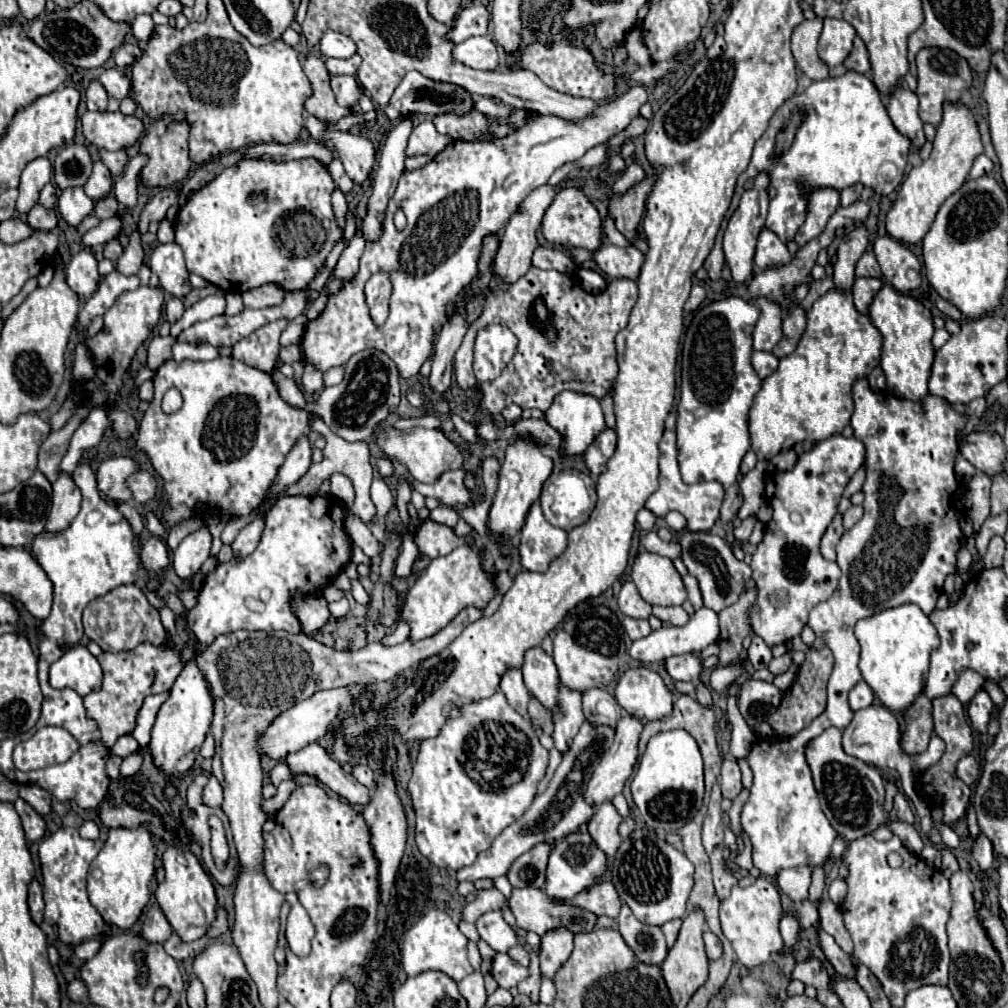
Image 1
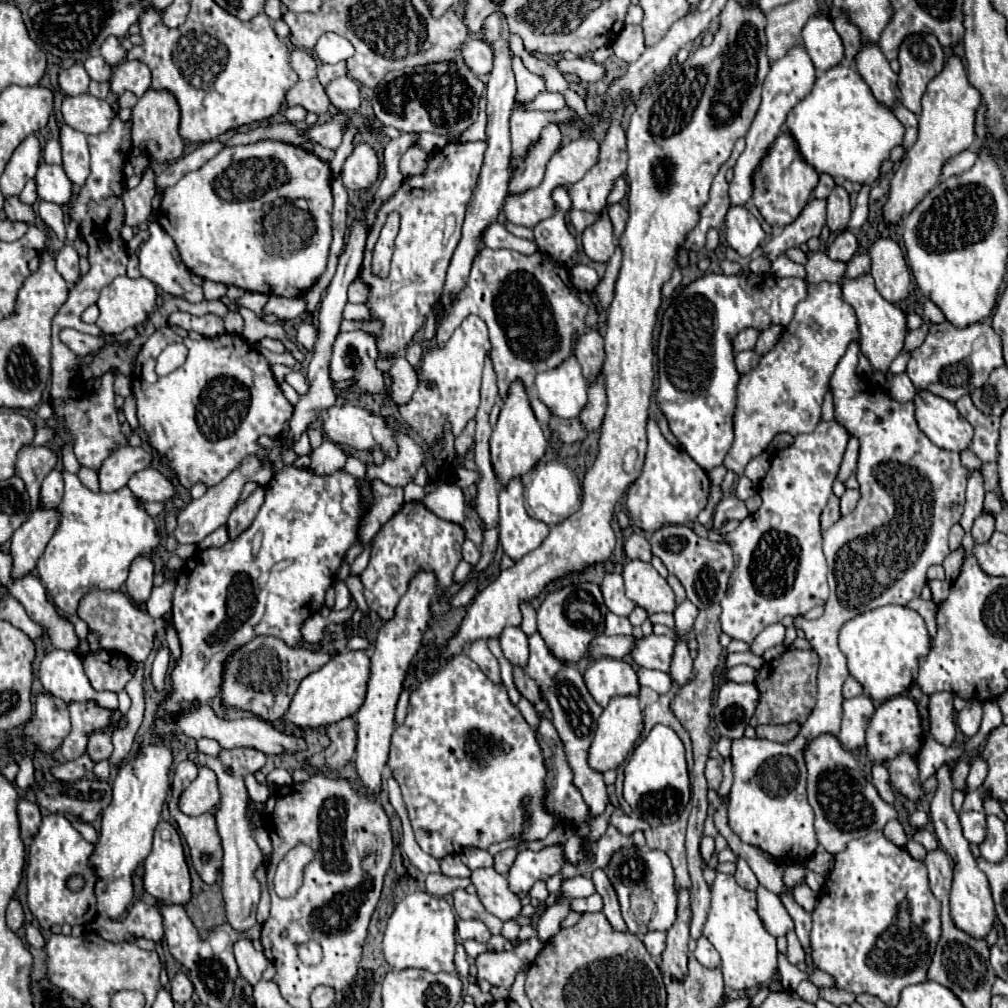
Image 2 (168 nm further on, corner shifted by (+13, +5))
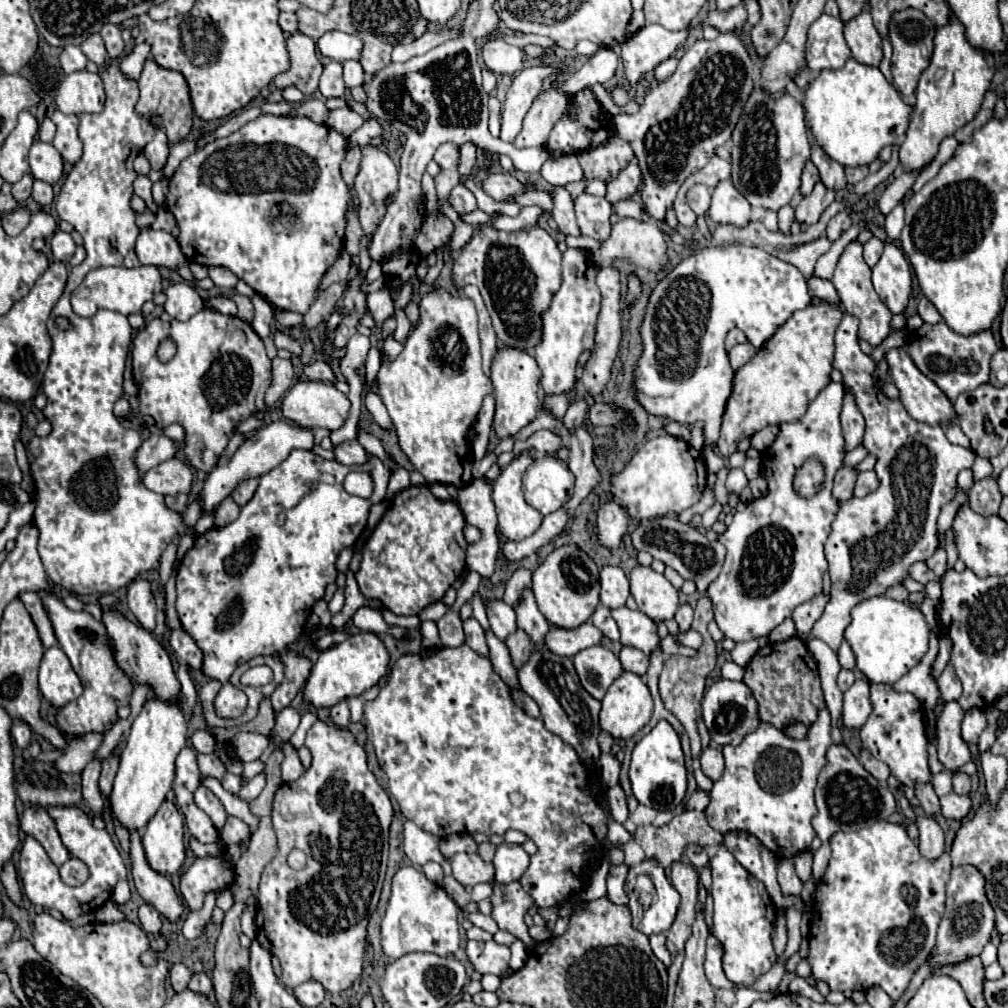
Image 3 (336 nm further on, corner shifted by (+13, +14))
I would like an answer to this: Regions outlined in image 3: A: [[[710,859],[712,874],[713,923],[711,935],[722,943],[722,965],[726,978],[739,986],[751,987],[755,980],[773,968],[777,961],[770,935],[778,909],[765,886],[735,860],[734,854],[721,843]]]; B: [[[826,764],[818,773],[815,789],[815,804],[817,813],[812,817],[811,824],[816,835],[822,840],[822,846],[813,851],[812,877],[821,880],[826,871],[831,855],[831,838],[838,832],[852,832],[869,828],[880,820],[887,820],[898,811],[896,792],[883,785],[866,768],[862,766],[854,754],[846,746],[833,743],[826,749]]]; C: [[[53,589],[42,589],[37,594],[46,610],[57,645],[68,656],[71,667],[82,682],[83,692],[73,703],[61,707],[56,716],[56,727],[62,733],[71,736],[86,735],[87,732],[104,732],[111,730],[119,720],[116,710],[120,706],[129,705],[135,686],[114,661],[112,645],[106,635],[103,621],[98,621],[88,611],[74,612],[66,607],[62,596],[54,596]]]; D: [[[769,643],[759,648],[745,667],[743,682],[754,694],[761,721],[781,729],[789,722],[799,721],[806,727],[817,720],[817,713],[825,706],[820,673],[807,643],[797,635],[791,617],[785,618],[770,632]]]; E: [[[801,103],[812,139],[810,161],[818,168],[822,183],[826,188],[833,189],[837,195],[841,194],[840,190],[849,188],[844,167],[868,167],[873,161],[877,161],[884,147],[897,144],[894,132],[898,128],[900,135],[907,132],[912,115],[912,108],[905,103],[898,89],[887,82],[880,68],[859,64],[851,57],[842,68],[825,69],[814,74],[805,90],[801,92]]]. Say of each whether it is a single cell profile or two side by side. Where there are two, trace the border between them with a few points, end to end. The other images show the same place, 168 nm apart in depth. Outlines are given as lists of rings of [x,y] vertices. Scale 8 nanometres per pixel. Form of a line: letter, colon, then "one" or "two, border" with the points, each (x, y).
A: one
B: one
C: one
D: two, border (796, 635), (788, 639), (769, 643)
E: two, border (812, 142), (828, 155), (843, 167)

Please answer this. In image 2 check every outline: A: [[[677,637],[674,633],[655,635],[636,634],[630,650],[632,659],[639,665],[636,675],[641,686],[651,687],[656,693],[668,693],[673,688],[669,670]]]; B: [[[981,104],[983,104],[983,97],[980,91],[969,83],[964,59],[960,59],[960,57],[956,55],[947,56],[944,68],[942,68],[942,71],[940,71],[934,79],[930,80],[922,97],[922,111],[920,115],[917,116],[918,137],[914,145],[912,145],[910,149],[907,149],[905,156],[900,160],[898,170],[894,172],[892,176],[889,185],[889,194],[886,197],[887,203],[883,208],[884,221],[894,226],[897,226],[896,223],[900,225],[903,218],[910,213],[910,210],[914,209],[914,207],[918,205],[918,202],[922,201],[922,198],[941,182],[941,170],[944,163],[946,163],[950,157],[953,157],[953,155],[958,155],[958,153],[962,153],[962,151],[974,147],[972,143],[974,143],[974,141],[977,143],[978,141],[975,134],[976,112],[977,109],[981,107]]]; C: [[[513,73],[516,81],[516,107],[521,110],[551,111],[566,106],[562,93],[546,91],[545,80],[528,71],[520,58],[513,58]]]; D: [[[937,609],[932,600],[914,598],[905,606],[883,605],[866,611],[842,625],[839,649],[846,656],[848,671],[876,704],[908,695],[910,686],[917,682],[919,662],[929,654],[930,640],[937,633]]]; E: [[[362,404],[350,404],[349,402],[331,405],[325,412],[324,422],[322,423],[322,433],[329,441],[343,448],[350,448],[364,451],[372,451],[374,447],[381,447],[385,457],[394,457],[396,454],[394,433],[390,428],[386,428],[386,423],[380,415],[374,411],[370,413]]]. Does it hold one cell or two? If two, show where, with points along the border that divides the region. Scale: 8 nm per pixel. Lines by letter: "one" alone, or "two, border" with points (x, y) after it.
A: two, border (639, 666), (654, 669), (668, 672)
B: one
C: two, border (545, 90), (532, 100), (518, 106)
D: two, border (904, 606), (911, 608), (923, 620), (927, 633), (931, 637)
E: one

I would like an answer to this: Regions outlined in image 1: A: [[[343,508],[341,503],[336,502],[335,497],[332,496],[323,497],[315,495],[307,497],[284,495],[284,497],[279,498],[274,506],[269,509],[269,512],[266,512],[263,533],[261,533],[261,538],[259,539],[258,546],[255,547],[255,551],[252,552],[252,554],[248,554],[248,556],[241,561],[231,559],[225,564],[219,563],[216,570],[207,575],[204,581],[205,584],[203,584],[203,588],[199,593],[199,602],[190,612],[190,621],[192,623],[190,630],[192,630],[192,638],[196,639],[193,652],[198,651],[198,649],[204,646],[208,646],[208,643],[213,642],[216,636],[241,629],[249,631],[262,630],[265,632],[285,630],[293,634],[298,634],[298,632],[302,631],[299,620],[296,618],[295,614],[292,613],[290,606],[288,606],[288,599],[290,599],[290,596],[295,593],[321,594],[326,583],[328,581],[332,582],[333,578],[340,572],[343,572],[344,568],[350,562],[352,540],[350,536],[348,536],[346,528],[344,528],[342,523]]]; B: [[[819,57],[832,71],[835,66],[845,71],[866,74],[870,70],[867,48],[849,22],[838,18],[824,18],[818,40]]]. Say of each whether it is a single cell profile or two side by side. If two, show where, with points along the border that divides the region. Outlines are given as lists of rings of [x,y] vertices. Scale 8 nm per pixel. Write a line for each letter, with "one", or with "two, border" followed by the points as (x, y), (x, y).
A: one
B: two, border (856, 34), (852, 47), (841, 63), (841, 67)

